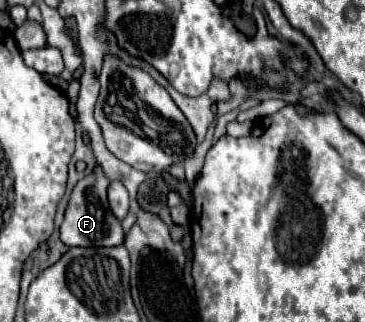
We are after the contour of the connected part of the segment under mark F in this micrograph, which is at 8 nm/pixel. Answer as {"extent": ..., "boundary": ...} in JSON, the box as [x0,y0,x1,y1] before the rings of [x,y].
{"extent":[61,167,125,247],"boundary":[[[97,167],[93,175],[87,175],[81,179],[69,199],[65,221],[61,225],[61,241],[69,247],[117,247],[125,243],[125,231],[121,227],[121,221],[113,215],[107,203],[107,187],[109,181],[103,175],[103,169]]]}

